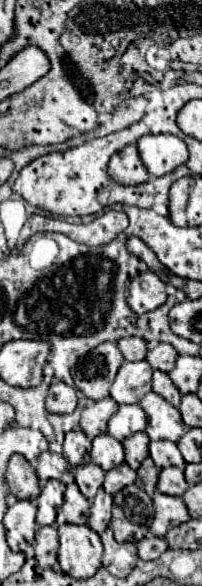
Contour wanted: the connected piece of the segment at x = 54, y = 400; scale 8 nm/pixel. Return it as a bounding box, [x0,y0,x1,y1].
[46,381,76,413]

